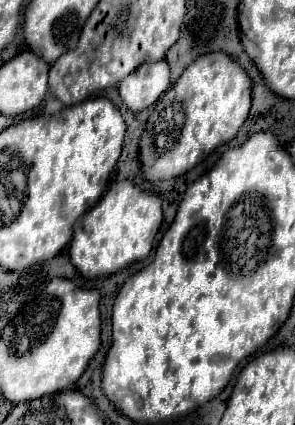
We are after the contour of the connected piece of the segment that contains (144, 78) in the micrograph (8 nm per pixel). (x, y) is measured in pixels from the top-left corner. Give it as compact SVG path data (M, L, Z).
M166 60L146 62L120 82L120 98L132 112L152 106L170 88L170 66Z

